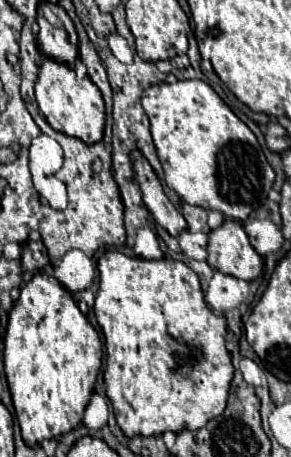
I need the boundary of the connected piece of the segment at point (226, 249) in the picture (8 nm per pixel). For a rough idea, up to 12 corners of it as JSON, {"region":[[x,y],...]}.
{"region":[[242,224],[210,232],[208,264],[248,282],[262,272]]}

